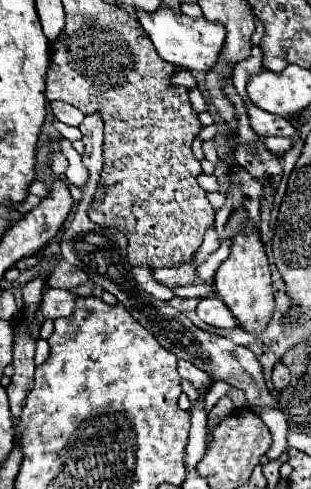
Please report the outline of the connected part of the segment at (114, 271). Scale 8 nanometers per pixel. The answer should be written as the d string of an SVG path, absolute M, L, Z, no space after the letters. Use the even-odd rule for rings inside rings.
M99 112L87 114L83 118L83 122L79 124L79 130L83 132L83 144L85 144L85 154L83 154L83 164L91 174L89 186L83 188L85 198L77 204L77 212L73 216L73 222L67 226L67 230L63 232L61 238L61 252L63 258L77 266L83 268L91 280L95 284L99 284L103 290L111 292L121 304L125 304L129 308L129 312L133 314L135 320L139 320L143 326L147 326L153 336L159 340L159 344L171 352L177 354L177 358L183 360L191 360L193 364L197 364L201 370L209 370L213 374L215 380L225 380L235 388L243 388L247 402L251 402L251 410L255 414L259 414L263 408L279 408L277 400L269 394L265 380L263 380L263 372L261 372L261 364L257 362L257 358L253 356L251 350L233 344L231 340L205 332L201 328L197 328L183 312L171 308L167 302L157 300L153 296L149 296L147 292L139 290L135 286L135 282L131 280L131 264L127 262L127 240L123 234L97 226L87 218L87 210L89 210L89 202L91 196L95 192L95 184L99 180L101 174L101 166L103 166L103 154L101 154L101 144L103 144L103 118Z

